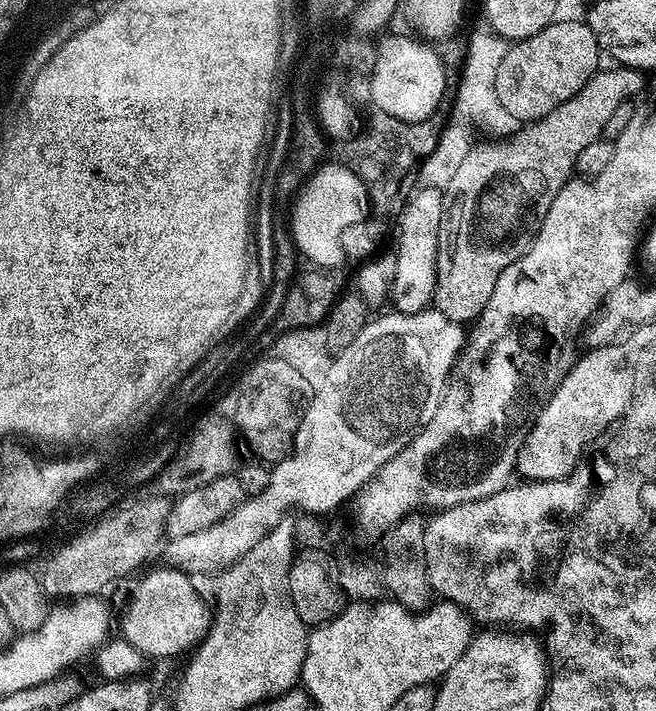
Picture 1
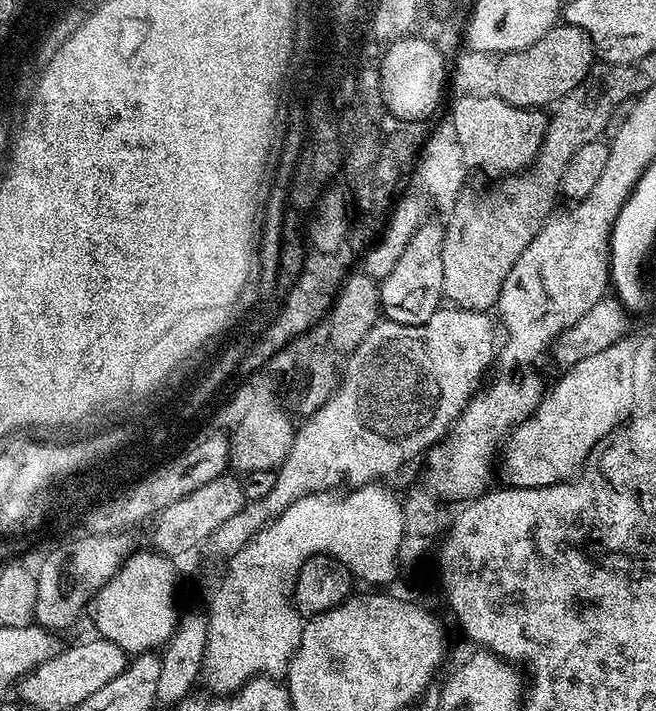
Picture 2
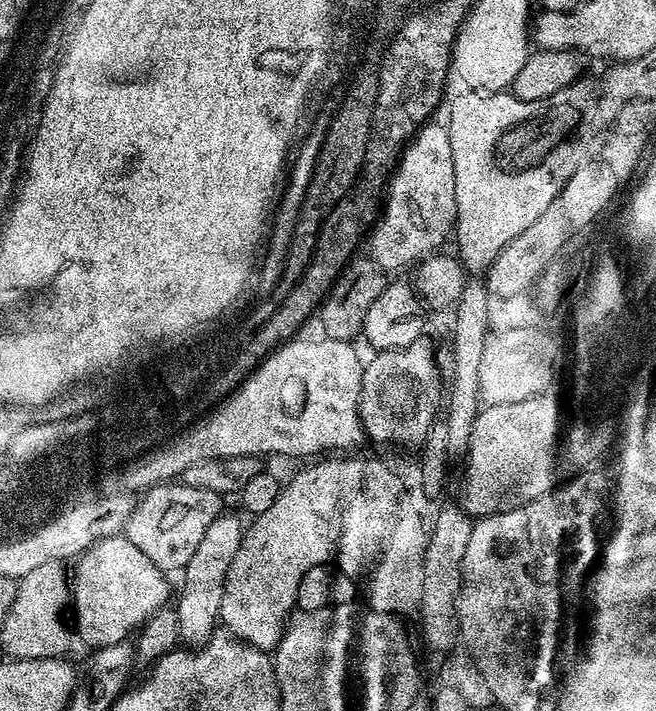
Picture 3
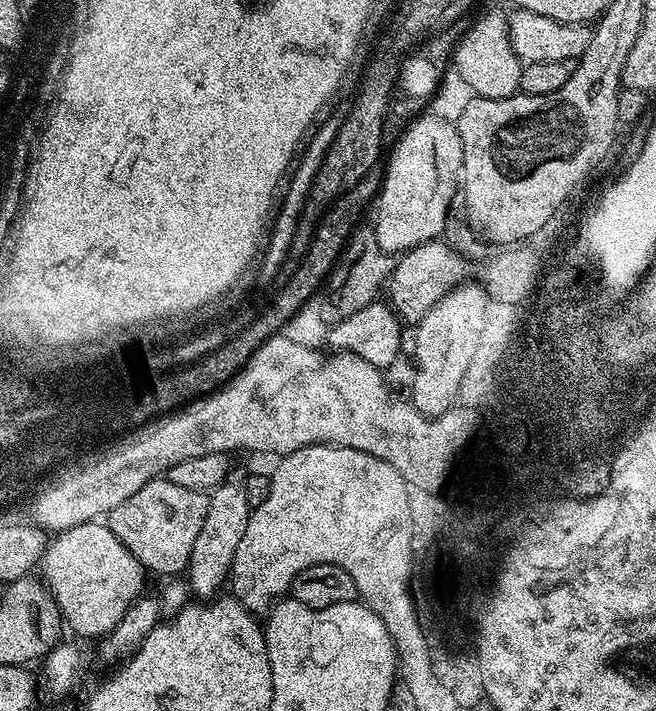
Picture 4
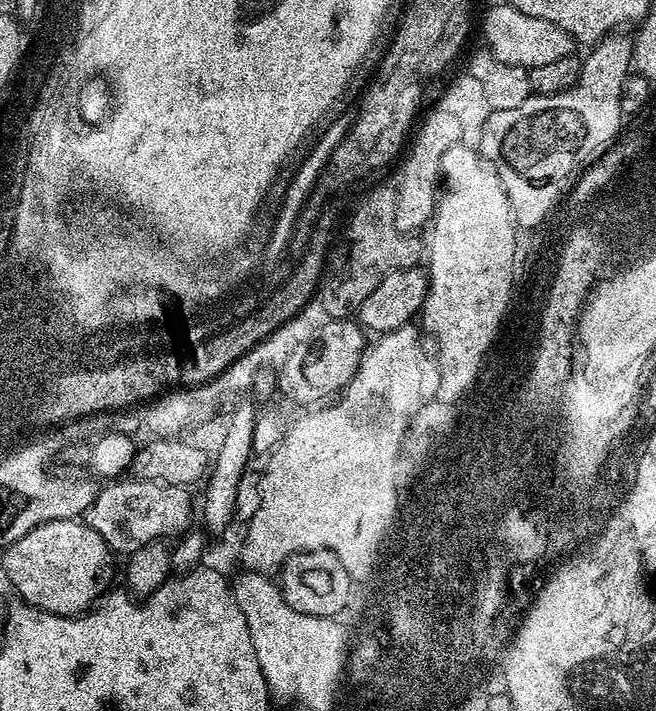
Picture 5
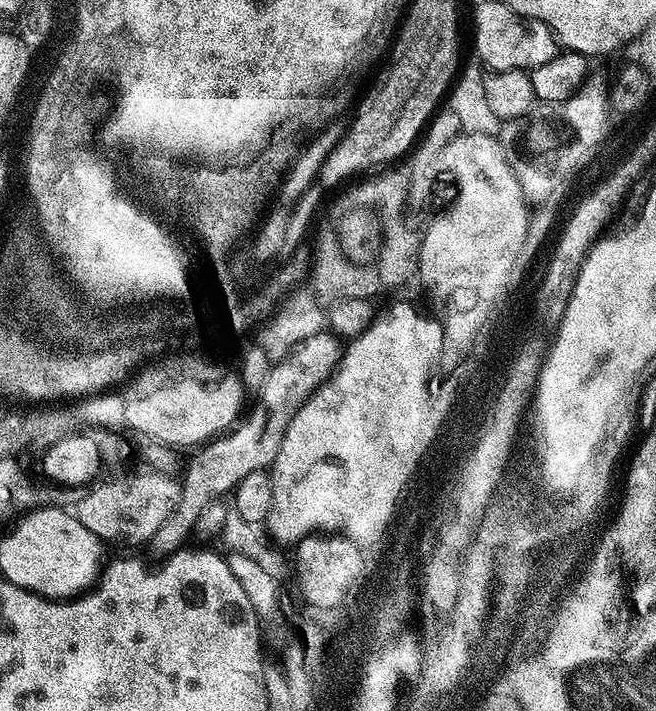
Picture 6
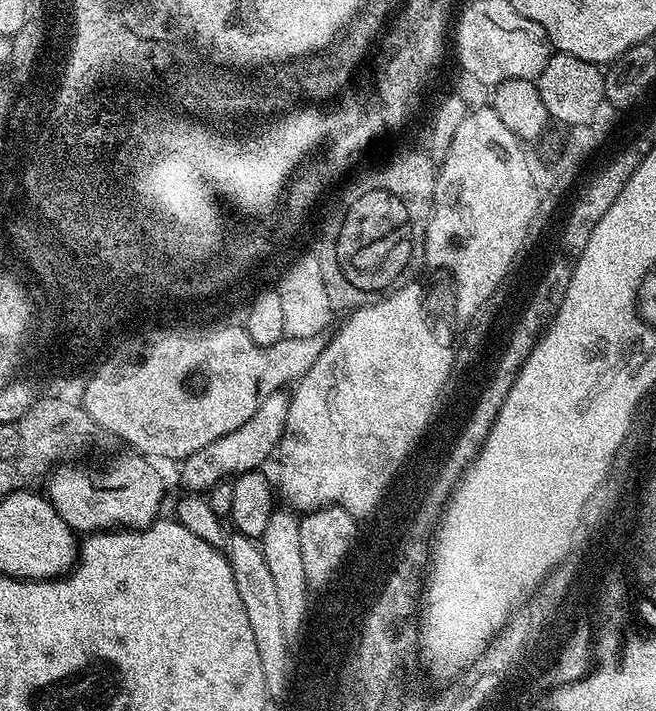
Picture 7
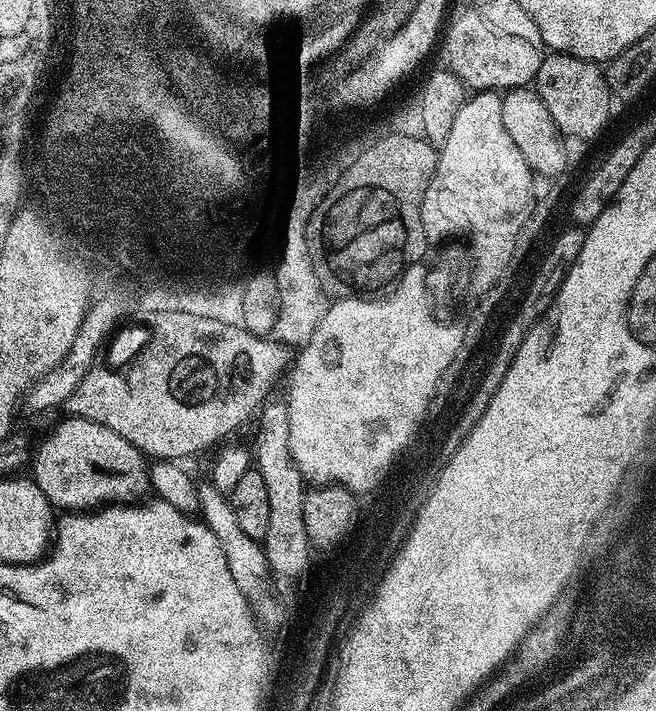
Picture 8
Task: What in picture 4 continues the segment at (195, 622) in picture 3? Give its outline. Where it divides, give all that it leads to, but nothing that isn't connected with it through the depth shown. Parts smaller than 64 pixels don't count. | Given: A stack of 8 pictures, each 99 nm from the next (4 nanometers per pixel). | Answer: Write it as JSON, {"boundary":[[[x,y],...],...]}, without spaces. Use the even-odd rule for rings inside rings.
{"boundary":[[[233,467],[223,483],[213,489],[209,495],[206,519],[202,524],[197,541],[194,542],[186,569],[190,591],[199,599],[213,597],[217,593],[215,590],[221,586],[223,581],[224,583],[227,581],[231,573],[234,552],[246,532],[251,516],[249,500],[244,490],[247,475],[245,469]]]}

